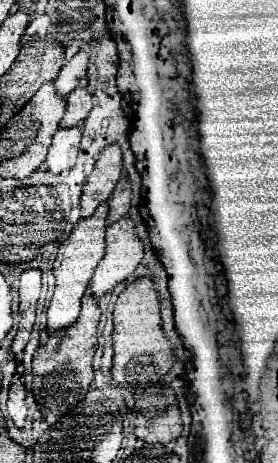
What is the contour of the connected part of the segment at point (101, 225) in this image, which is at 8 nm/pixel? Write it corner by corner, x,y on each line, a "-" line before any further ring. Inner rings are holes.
103,202
97,206
95,214
89,218
79,220
79,224
73,228
71,236
61,244
59,254
53,264
55,274
55,290
51,296
51,304
47,308
47,332
55,334
59,330
65,330
67,326
75,324
81,310
81,298
85,294
85,288
95,272
95,266
101,262
105,254
105,218
107,218
109,206

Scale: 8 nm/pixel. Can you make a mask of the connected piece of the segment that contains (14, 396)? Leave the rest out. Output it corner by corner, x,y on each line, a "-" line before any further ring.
19,374
11,382
9,400
7,400
7,412
9,412
11,420
13,420
13,424
17,428
23,428
25,416
27,416
27,406
25,406
25,388
23,388
23,380
19,378

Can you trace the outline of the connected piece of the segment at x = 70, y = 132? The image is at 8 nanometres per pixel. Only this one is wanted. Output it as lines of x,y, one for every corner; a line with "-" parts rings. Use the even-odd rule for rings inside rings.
79,128
57,130
57,134
53,136
53,142
49,146
45,170
51,174
61,174
61,172
71,170
75,166
79,142
81,142
81,130

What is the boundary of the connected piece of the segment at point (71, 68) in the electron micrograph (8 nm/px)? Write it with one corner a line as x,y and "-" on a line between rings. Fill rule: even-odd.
79,52
61,68
59,76
53,82
55,88
57,88
57,94
67,96
71,90
77,88
79,80
85,78
85,74
87,74
87,62
89,62
89,56

